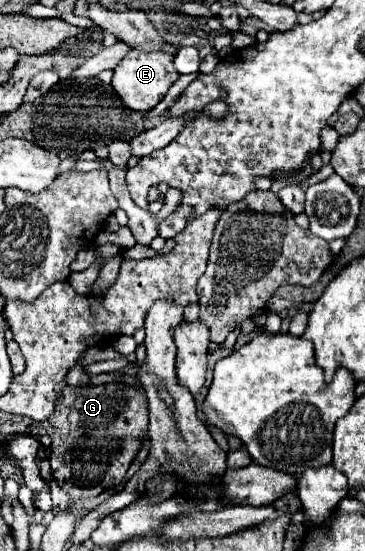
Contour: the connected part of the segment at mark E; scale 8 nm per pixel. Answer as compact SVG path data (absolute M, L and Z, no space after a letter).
M130 49L128 51L128 55L114 69L114 77L112 77L112 87L120 95L120 99L124 101L124 105L128 109L146 113L146 111L154 109L164 99L164 95L168 93L168 89L180 77L180 73L174 69L172 59L174 59L174 55L168 53L168 51L164 51L164 49L158 49L158 51Z

